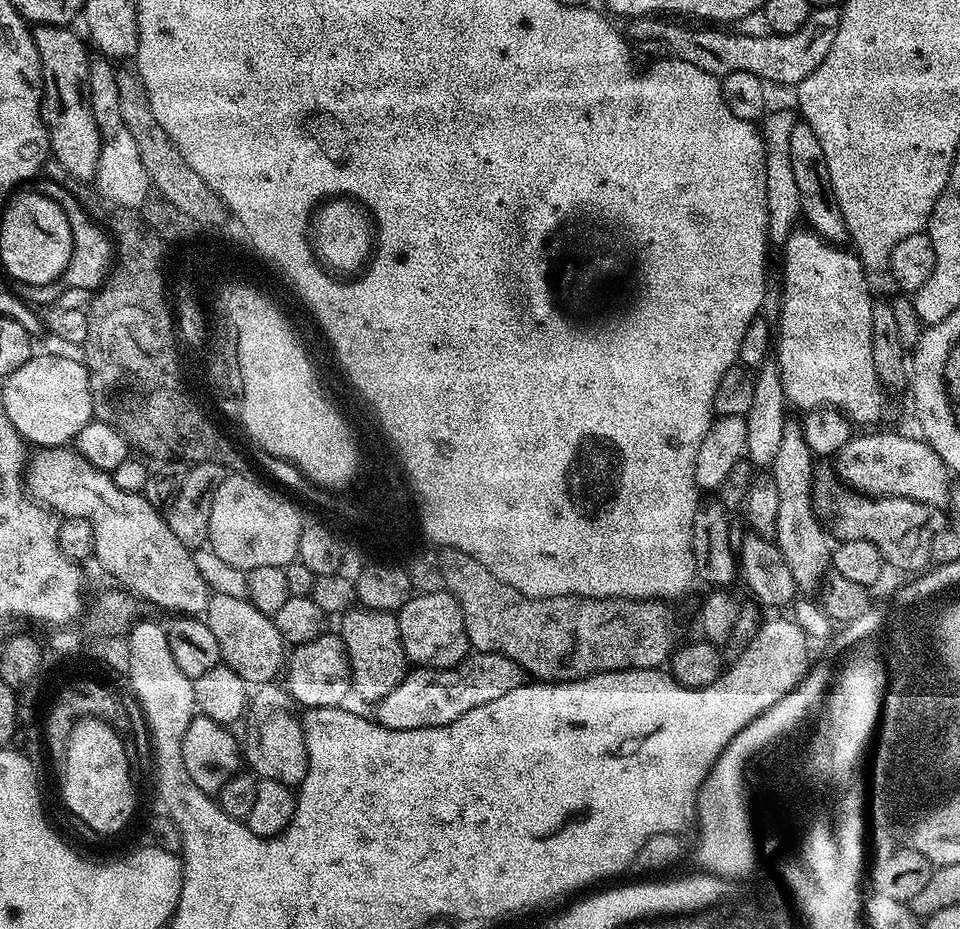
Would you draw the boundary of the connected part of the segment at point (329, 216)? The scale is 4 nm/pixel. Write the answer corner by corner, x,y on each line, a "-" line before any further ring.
322,194
322,198
317,198
311,210
304,215
302,242
304,243
304,248
308,248
308,260
312,260
312,268
316,268
316,272
320,272
320,276
327,278
331,284
350,286
367,278
368,272
372,272
372,268
376,264
376,255
380,253
380,220
376,220
375,210
363,198
354,198
354,194

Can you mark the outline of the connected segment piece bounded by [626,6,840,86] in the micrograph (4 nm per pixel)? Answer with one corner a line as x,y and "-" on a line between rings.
817,7
808,16
808,20
794,34
763,34
764,36
747,36
740,32
723,32
720,26
704,26
708,28
691,28
688,22
672,22
667,24
664,18
632,18
627,21
626,32
633,41
636,40
661,40
669,48
671,55
682,62
690,62
690,66
698,66
698,70
706,70
712,76
723,78
731,72
749,72
760,77
761,80
772,84
789,84
795,86
801,84
811,72
830,54
830,46
834,46
834,34
840,29
840,8

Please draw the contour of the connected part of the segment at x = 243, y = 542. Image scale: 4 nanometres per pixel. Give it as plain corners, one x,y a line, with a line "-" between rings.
225,475
222,486
218,486
218,494
214,494
214,506
210,510
208,544
214,554
230,562
230,566
245,570
258,566
283,568
298,557
298,542
306,520
286,497
252,479
251,475

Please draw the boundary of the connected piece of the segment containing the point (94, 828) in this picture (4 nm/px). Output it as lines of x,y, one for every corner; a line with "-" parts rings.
80,720
62,753
64,759
64,804
92,832
112,836
132,820
136,792
128,769
128,752
113,725
104,720

